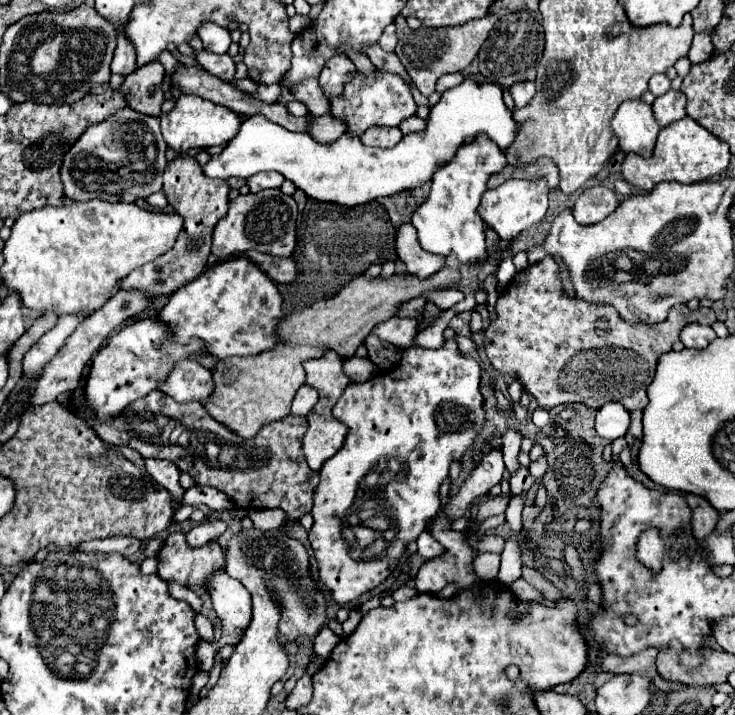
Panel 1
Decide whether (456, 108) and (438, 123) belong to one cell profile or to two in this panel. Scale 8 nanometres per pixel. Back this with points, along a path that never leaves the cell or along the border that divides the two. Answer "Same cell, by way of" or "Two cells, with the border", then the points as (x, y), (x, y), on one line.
Same cell, by way of (447, 114)

